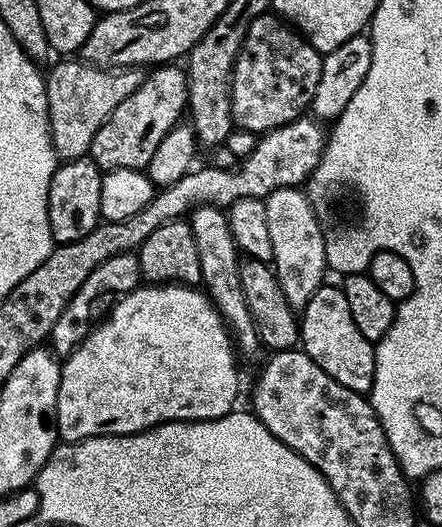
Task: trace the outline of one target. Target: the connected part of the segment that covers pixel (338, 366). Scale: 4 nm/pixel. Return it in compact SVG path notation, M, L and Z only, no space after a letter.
M331 282L321 284L318 290L314 290L310 302L306 302L298 319L299 347L302 351L314 358L314 362L318 362L318 366L322 366L322 370L326 370L330 378L334 378L334 382L342 382L346 390L371 393L376 369L376 350L373 341L367 340L354 323L343 287L336 285L335 288Z

